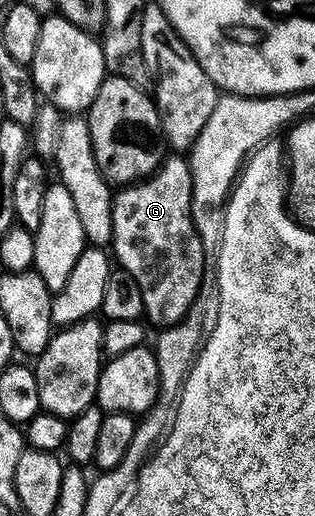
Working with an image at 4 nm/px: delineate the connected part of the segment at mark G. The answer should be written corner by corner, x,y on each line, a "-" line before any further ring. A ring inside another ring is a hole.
182,155
171,157
160,163
150,178
130,186
123,186
114,193
111,213
113,214
113,238
111,244
118,267
131,277
139,287
143,299
143,315
148,325
156,324
159,330
174,328
186,319
203,285
203,241
195,233
195,222
191,214
191,199
195,183
191,178
190,163

